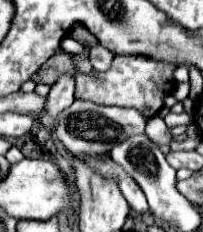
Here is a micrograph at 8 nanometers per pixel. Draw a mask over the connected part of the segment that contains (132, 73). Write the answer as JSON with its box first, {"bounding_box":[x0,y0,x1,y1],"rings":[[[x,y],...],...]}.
{"bounding_box":[75,56,175,118],"rings":[[[115,56],[113,66],[103,74],[95,72],[95,78],[89,74],[77,74],[75,96],[81,100],[91,100],[95,104],[105,104],[105,106],[131,106],[139,110],[141,114],[145,114],[147,118],[151,118],[161,110],[163,98],[171,94],[175,88],[173,70],[175,66],[155,62],[151,58]]]}

